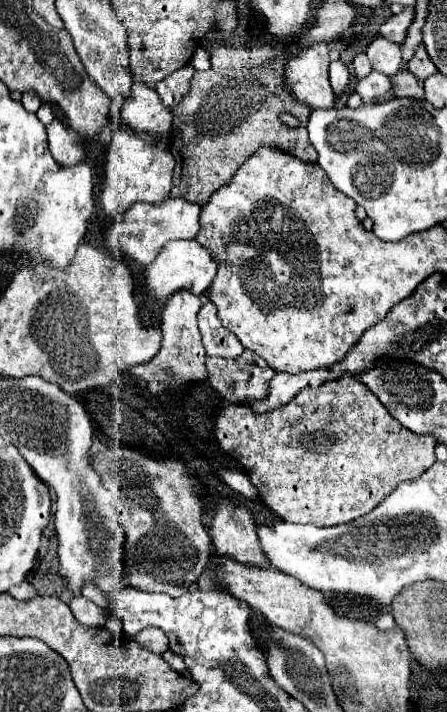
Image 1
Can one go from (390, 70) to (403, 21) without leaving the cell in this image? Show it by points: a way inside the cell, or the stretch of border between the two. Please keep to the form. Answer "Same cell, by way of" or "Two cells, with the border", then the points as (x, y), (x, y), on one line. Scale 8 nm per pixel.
Two cells, with the border (378, 34), (387, 37), (388, 40), (391, 40), (396, 44), (401, 45)

